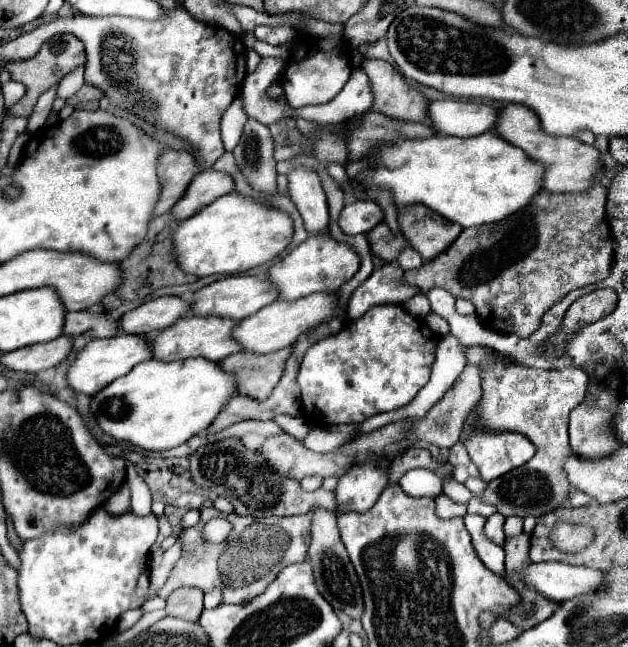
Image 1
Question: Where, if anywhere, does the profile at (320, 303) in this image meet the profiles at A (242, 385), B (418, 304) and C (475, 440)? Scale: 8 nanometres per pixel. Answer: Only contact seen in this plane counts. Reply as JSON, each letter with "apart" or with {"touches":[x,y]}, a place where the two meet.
{"A":{"touches":[265,353]},"B":"apart","C":"apart"}

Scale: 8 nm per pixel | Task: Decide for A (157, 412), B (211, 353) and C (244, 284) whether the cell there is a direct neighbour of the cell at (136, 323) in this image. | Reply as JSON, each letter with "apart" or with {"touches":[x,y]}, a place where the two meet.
{"A":"apart","B":{"touches":[168,325]},"C":{"touches":[189,306]}}

